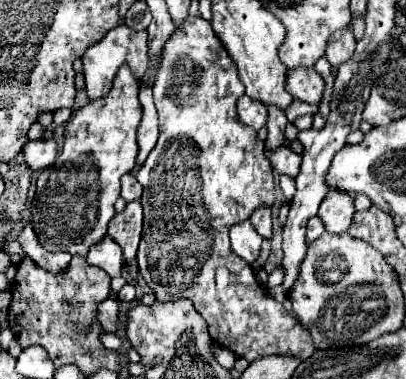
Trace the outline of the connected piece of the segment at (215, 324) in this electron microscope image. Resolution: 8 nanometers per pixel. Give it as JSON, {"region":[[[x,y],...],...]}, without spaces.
{"region":[[[189,16],[165,42],[163,62],[155,78],[153,100],[159,114],[159,140],[145,164],[137,170],[137,180],[143,186],[141,206],[145,212],[137,250],[143,280],[157,302],[191,300],[195,310],[207,320],[213,342],[249,362],[269,354],[307,360],[315,352],[311,334],[299,326],[299,320],[283,304],[275,302],[261,288],[253,268],[235,256],[229,246],[229,228],[233,224],[249,220],[253,210],[273,206],[275,202],[275,176],[265,158],[265,144],[257,138],[255,130],[243,126],[237,118],[235,104],[245,94],[245,86],[239,82],[235,62],[215,36],[211,24],[201,16]]]}

